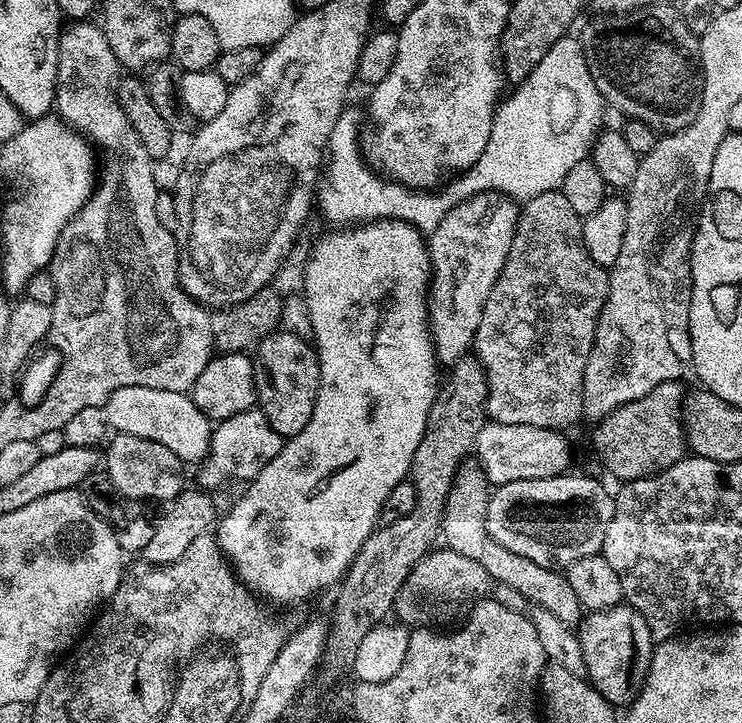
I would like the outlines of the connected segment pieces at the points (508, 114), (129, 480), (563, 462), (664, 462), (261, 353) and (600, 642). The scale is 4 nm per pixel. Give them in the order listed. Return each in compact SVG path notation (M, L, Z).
M569 34L554 42L554 46L546 50L542 62L538 62L538 66L530 70L526 79L519 81L513 88L516 89L513 90L512 97L508 101L505 99L496 109L490 126L490 142L486 142L482 158L478 158L474 166L453 175L447 181L448 188L441 187L439 190L408 188L404 184L389 182L379 172L369 168L360 150L360 116L352 106L345 107L338 122L334 122L334 130L328 139L328 157L318 181L318 212L320 208L321 214L332 223L329 224L332 226L355 226L367 224L369 220L401 220L414 225L419 232L430 234L452 209L453 204L461 204L471 196L483 192L500 192L517 202L527 202L538 194L557 191L573 166L589 159L592 145L602 128L600 119L606 111L604 95L598 90L598 86L594 86L594 78L590 78L590 66L586 66L579 39Z
M116 434L107 441L107 448L108 453L106 451L103 453L102 464L107 471L113 489L123 499L138 500L141 502L149 502L148 500L171 502L178 493L184 491L186 487L186 481L184 481L185 461L179 460L172 451L166 450L166 446L161 446L159 442L150 442L146 438L138 438L130 434Z
M494 420L486 422L482 430L478 430L474 456L492 486L562 476L569 471L568 463L572 460L572 448L564 436L567 435L555 428L503 424Z
M680 380L662 382L662 386L654 386L650 394L618 406L593 427L596 429L592 432L592 444L605 470L616 482L653 476L684 459L686 437L682 413L686 388L682 385Z
M287 330L270 333L254 349L256 366L256 399L270 426L285 438L298 434L314 410L320 385L320 363L316 349L303 335Z
M626 602L606 610L589 611L578 625L582 658L586 658L587 681L613 706L627 706L635 700L650 670L654 641L646 618Z

